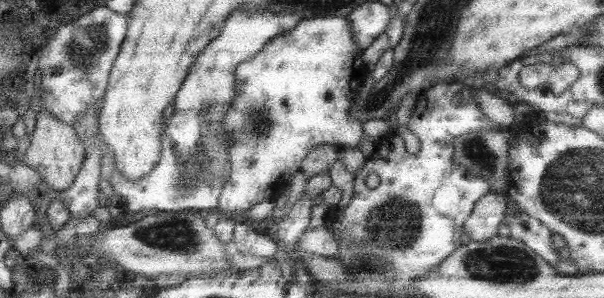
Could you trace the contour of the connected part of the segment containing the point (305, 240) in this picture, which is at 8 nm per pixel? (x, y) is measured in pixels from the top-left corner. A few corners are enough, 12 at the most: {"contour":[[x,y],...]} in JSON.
{"contour":[[327,223],[310,227],[298,249],[306,254],[338,258],[342,246]]}

